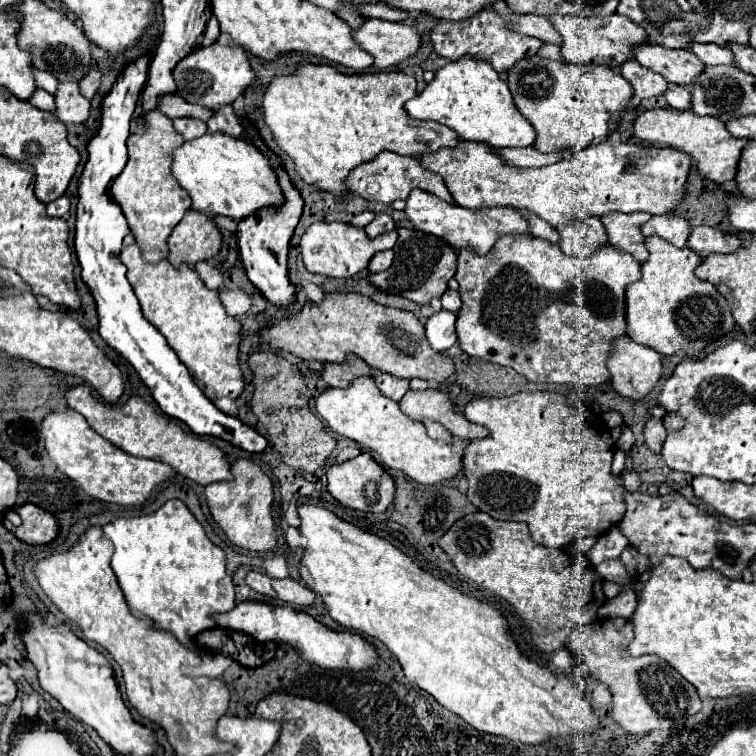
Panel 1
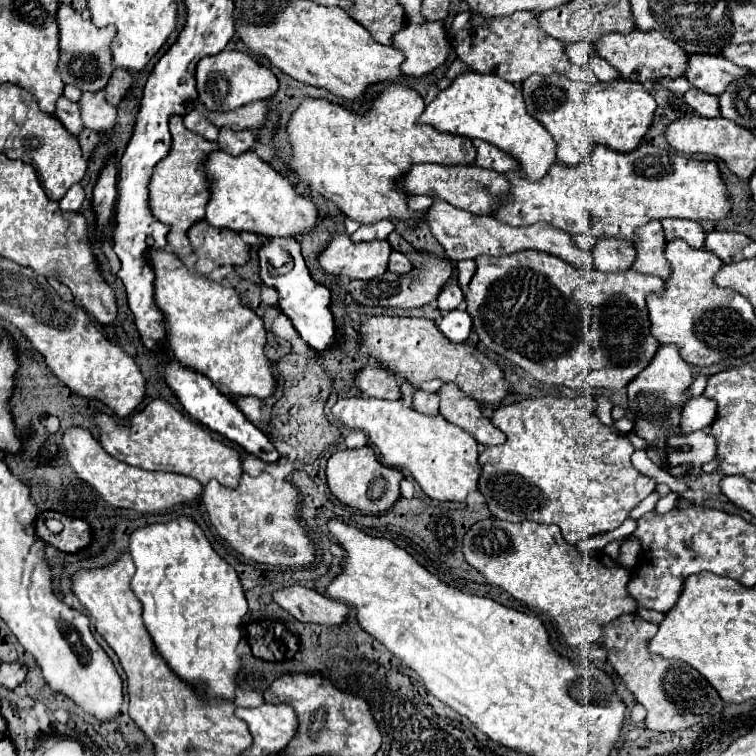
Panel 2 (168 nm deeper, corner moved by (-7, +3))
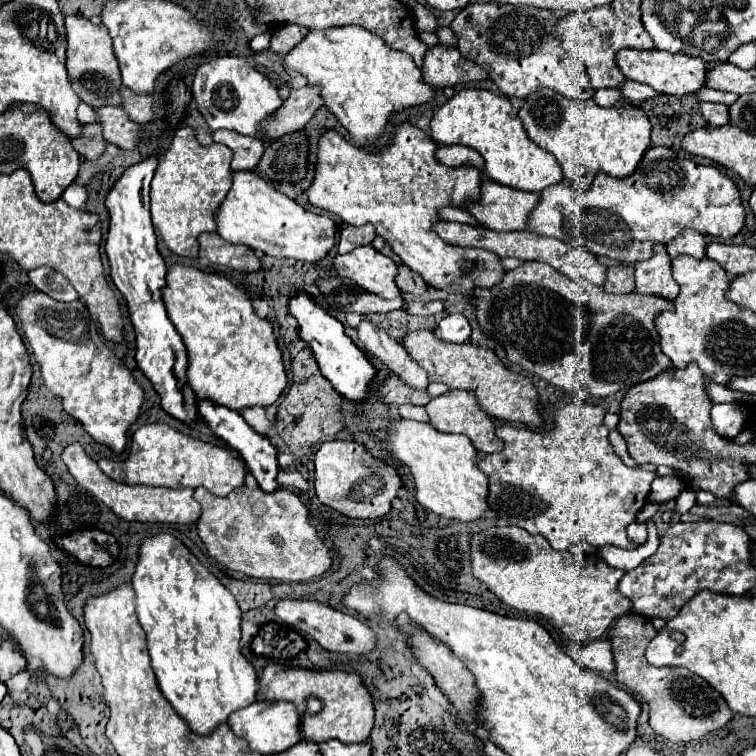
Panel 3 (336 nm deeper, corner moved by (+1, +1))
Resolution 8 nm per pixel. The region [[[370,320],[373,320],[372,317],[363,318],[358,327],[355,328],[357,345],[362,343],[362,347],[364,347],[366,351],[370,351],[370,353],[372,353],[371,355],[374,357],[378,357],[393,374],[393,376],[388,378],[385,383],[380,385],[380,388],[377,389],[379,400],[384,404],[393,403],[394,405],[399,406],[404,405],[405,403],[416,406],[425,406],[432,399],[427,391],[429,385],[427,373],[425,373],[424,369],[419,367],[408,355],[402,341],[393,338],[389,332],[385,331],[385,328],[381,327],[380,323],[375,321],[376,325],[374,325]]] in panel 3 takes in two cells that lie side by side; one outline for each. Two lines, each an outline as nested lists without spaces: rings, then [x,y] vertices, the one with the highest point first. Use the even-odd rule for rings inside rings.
[[[372,317],[363,318],[355,328],[357,345],[362,343],[362,347],[378,357],[403,384],[411,385],[414,389],[427,390],[427,373],[408,355],[402,341],[393,338],[380,323],[375,321],[374,325],[370,320],[373,320]]]
[[[396,375],[391,376],[385,383],[380,385],[380,388],[377,389],[377,393],[379,400],[384,404],[393,403],[399,406],[405,403],[425,406],[432,399],[427,390],[411,388],[411,385],[403,384],[403,381]]]

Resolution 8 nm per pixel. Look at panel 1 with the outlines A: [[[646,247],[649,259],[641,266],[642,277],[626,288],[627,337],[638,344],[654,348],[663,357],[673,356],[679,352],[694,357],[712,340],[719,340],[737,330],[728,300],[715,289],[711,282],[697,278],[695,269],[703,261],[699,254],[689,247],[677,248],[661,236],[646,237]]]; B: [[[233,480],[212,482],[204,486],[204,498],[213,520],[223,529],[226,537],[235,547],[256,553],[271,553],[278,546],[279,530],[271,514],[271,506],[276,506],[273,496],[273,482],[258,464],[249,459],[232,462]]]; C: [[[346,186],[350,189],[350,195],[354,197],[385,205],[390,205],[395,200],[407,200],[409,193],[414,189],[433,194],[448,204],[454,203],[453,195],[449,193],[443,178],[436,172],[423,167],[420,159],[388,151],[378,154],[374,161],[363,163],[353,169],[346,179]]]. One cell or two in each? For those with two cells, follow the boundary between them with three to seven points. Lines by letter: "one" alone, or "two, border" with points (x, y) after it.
A: one
B: one
C: one

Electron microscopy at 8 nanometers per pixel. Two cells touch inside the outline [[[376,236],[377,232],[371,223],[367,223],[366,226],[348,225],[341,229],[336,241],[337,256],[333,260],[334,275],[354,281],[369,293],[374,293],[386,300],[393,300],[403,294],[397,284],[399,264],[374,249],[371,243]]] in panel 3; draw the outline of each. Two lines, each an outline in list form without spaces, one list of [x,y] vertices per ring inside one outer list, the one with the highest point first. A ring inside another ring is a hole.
[[[371,223],[366,226],[348,225],[338,232],[337,254],[351,253],[360,246],[370,245],[376,236],[377,232]]]
[[[372,244],[360,246],[351,251],[351,253],[337,254],[333,260],[333,270],[334,275],[352,280],[365,291],[374,293],[386,300],[393,300],[403,294],[397,284],[399,264],[396,264],[390,257],[374,249]]]

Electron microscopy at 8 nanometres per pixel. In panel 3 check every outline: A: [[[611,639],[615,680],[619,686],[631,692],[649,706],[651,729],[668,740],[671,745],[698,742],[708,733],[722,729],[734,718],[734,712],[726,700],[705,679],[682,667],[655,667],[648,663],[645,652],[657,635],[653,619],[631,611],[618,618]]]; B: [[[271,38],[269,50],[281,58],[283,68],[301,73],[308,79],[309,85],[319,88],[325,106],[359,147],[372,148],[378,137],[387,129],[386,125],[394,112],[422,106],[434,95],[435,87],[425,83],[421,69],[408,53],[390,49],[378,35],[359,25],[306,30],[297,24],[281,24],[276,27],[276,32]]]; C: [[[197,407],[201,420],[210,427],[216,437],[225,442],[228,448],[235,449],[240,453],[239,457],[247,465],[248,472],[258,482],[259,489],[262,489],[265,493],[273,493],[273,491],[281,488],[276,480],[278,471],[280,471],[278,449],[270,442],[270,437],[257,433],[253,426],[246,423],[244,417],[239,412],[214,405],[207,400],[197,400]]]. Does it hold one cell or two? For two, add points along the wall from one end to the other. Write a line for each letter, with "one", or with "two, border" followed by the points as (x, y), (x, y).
A: one
B: two, border (308, 30), (305, 36), (281, 58)
C: one

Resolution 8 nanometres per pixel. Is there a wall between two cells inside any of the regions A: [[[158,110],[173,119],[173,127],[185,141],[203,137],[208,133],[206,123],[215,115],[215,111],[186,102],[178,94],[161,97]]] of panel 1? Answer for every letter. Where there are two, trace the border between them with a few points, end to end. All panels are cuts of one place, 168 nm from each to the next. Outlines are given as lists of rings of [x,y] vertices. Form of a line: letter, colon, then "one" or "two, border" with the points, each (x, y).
A: two, border (173, 119), (186, 116), (194, 117), (205, 123)

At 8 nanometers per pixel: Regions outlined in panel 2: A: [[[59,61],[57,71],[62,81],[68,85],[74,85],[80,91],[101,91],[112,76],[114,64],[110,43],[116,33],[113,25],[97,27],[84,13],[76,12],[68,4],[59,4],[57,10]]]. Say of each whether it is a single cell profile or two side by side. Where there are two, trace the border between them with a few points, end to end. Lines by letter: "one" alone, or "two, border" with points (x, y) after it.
A: one

